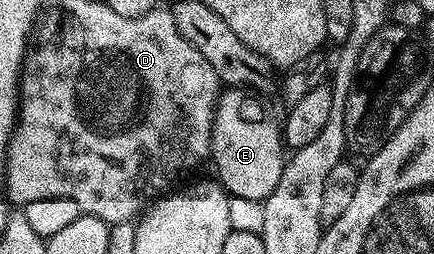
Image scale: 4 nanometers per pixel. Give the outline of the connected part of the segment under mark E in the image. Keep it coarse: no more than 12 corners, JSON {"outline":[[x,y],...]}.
{"outline":[[222,90],[211,163],[232,197],[261,203],[287,162],[273,115]]}

